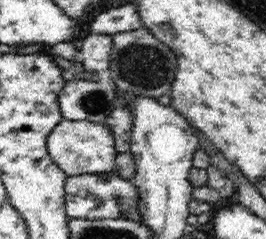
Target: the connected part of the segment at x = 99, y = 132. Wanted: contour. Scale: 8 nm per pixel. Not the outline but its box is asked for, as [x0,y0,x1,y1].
[46,119,119,177]

